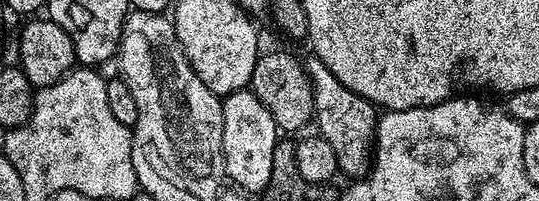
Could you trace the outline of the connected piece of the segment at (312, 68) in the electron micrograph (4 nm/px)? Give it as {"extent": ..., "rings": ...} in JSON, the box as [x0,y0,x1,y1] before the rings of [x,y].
{"extent":[303,56,378,180],"rings":[[[315,56],[306,57],[303,62],[305,73],[309,76],[309,83],[313,89],[313,116],[316,133],[331,144],[335,152],[337,169],[349,180],[360,180],[369,172],[371,155],[375,149],[375,135],[377,132],[378,107],[374,106],[363,96],[351,92],[327,68],[327,64],[320,62]]]}

